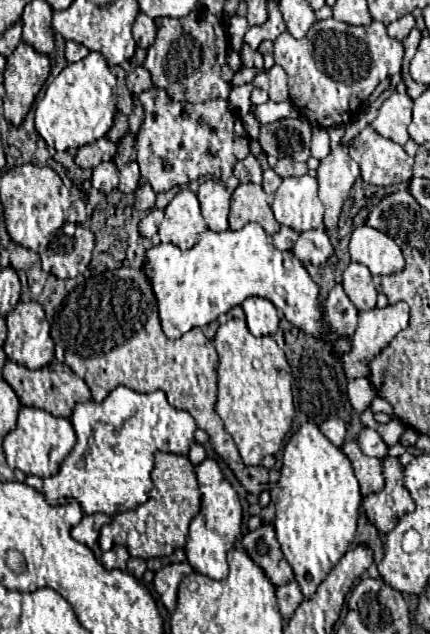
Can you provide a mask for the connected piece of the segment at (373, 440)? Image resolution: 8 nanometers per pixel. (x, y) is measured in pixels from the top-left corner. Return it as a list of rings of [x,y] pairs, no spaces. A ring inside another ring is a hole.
[[[362,428],[358,434],[358,444],[360,450],[366,456],[374,456],[374,458],[384,458],[388,454],[388,446],[384,444],[384,440],[380,438],[380,434],[372,428]]]

